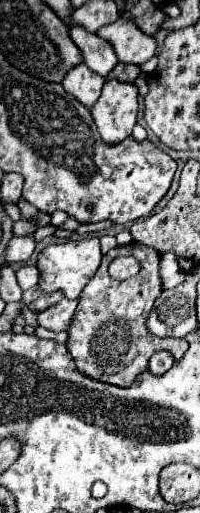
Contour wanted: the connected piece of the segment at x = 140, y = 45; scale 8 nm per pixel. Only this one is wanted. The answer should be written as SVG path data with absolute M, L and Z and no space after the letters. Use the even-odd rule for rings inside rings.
M119 18L117 22L113 22L109 26L103 26L103 30L99 30L97 34L101 38L107 38L113 44L119 62L125 62L125 64L141 66L157 50L155 38L145 34L143 30L139 30L127 18Z

